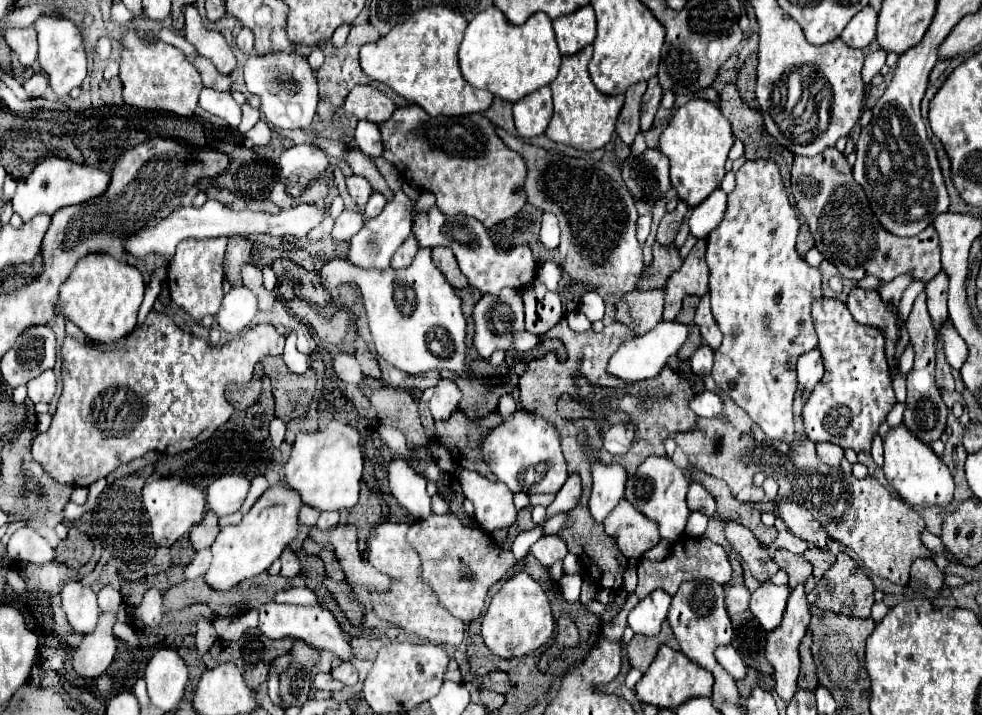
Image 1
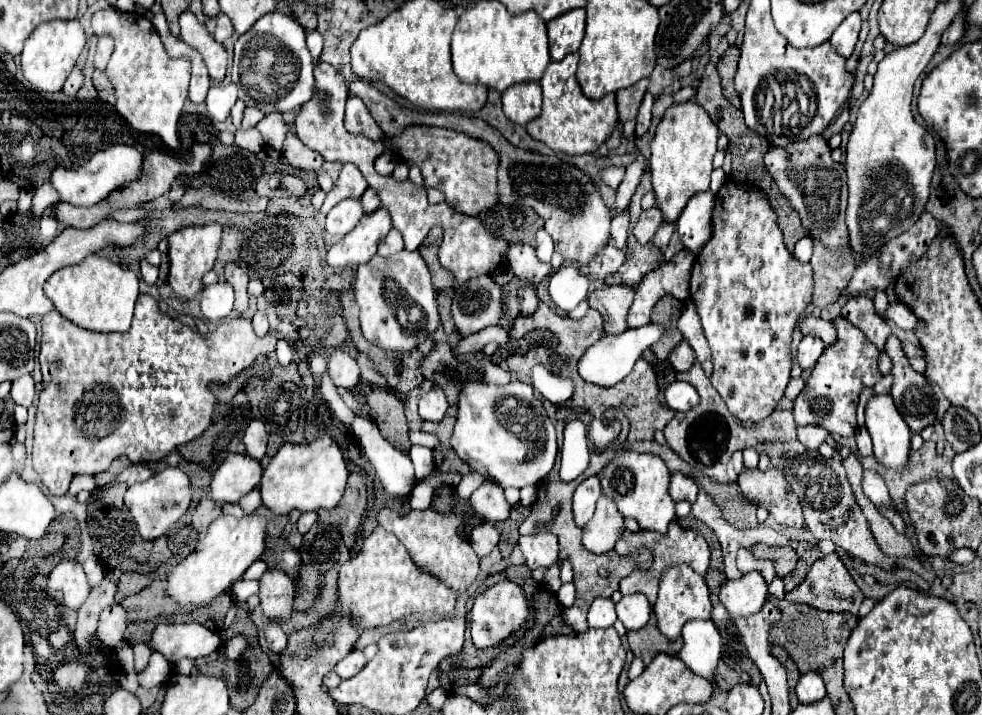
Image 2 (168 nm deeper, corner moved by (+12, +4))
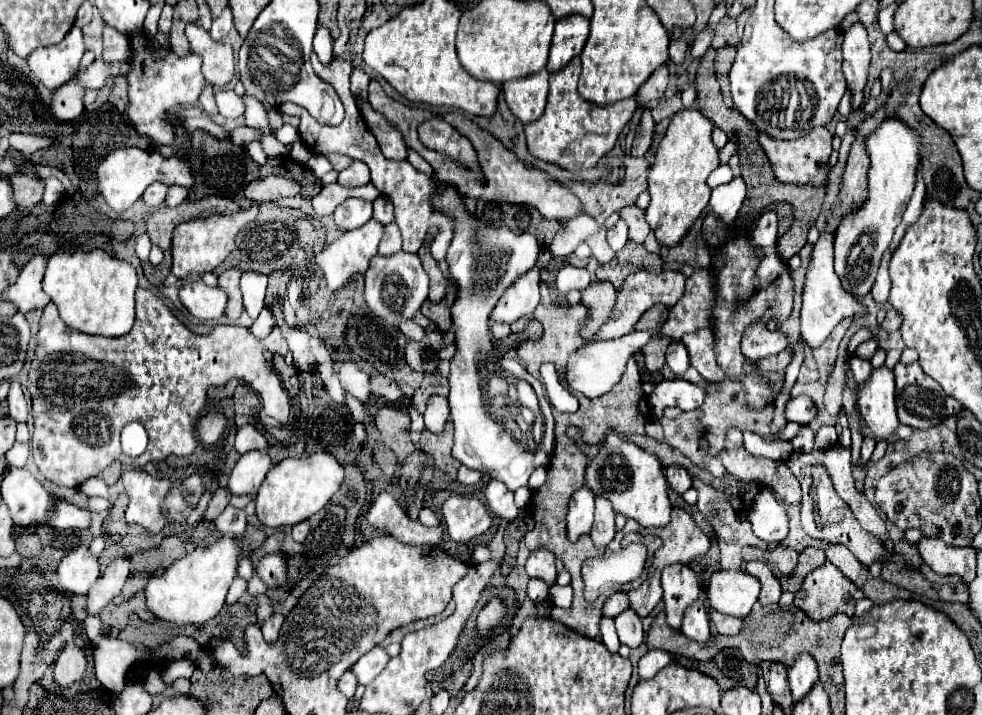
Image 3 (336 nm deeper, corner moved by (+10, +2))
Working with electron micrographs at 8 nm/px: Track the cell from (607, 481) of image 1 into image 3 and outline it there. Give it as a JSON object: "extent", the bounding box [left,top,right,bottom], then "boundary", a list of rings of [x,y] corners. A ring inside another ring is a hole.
{"extent":[567,486,595,540],"boundary":[[[583,486],[579,488],[571,500],[567,510],[567,534],[571,540],[577,540],[581,534],[589,534],[593,526],[593,502],[595,494]]]}

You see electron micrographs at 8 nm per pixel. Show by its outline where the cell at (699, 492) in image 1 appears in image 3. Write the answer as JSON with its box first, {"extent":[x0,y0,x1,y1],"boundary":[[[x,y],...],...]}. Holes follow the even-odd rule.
{"extent":[665,466,693,494],"boundary":[[[669,466],[665,470],[665,476],[667,476],[667,482],[669,482],[671,490],[675,490],[677,494],[685,494],[693,486],[693,478],[681,466]]]}

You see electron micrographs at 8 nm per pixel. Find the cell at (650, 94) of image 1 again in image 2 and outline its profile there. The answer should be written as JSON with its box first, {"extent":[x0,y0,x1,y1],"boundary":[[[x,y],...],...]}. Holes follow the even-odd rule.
{"extent":[635,92,653,138],"boundary":[[[647,92],[647,96],[643,98],[643,104],[639,108],[639,114],[637,114],[637,128],[635,128],[637,138],[641,138],[651,126],[651,108],[653,108],[653,96]]]}

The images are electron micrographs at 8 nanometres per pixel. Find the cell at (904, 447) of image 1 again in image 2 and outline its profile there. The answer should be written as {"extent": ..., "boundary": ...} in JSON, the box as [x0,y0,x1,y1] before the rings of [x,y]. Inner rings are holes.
{"extent":[865,392,911,470],"boundary":[[[889,392],[873,394],[865,406],[865,426],[873,438],[873,454],[889,470],[907,464],[911,430],[897,412]]]}

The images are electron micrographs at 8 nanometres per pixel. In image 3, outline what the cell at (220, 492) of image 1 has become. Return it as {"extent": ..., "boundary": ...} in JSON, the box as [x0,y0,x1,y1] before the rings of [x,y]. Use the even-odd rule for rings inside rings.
{"extent":[227,450,273,496],"boundary":[[[253,450],[253,452],[243,454],[237,460],[233,472],[229,474],[227,490],[237,496],[245,496],[245,494],[255,496],[271,466],[273,464],[271,464],[271,458],[267,456],[267,452]]]}

